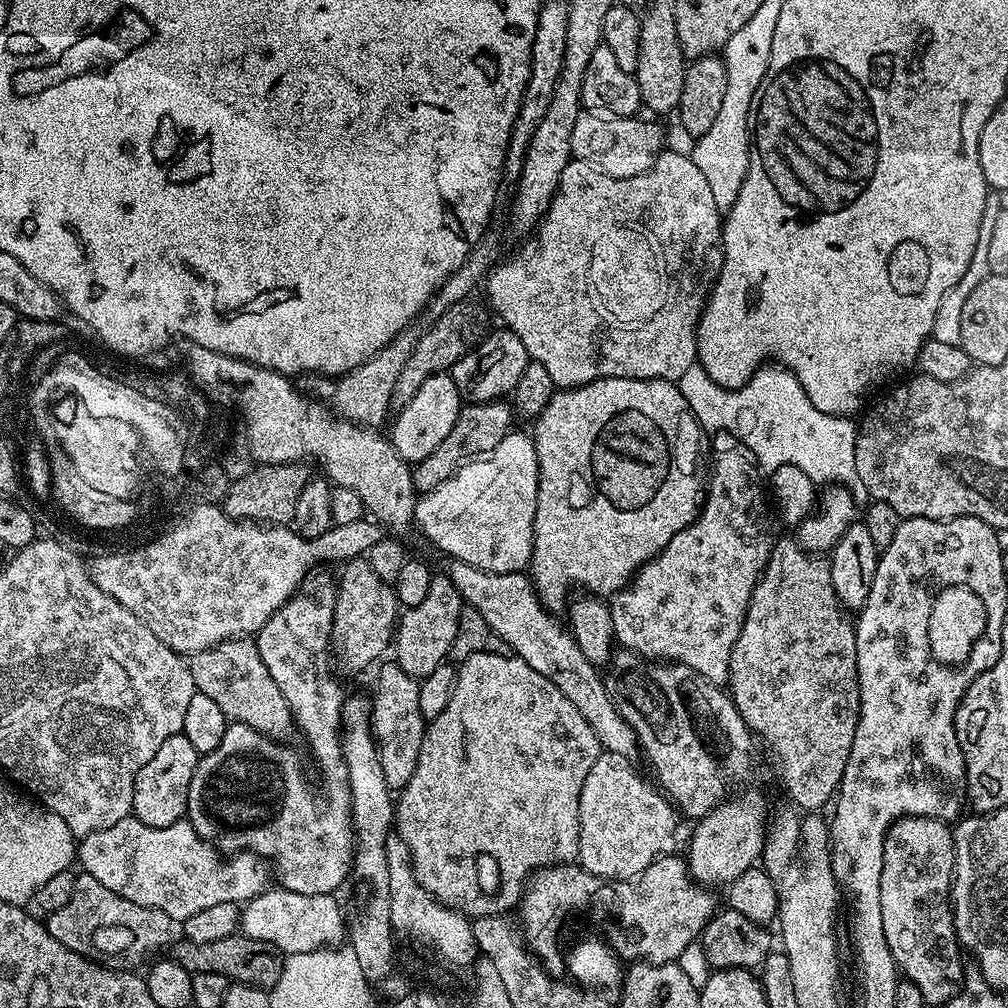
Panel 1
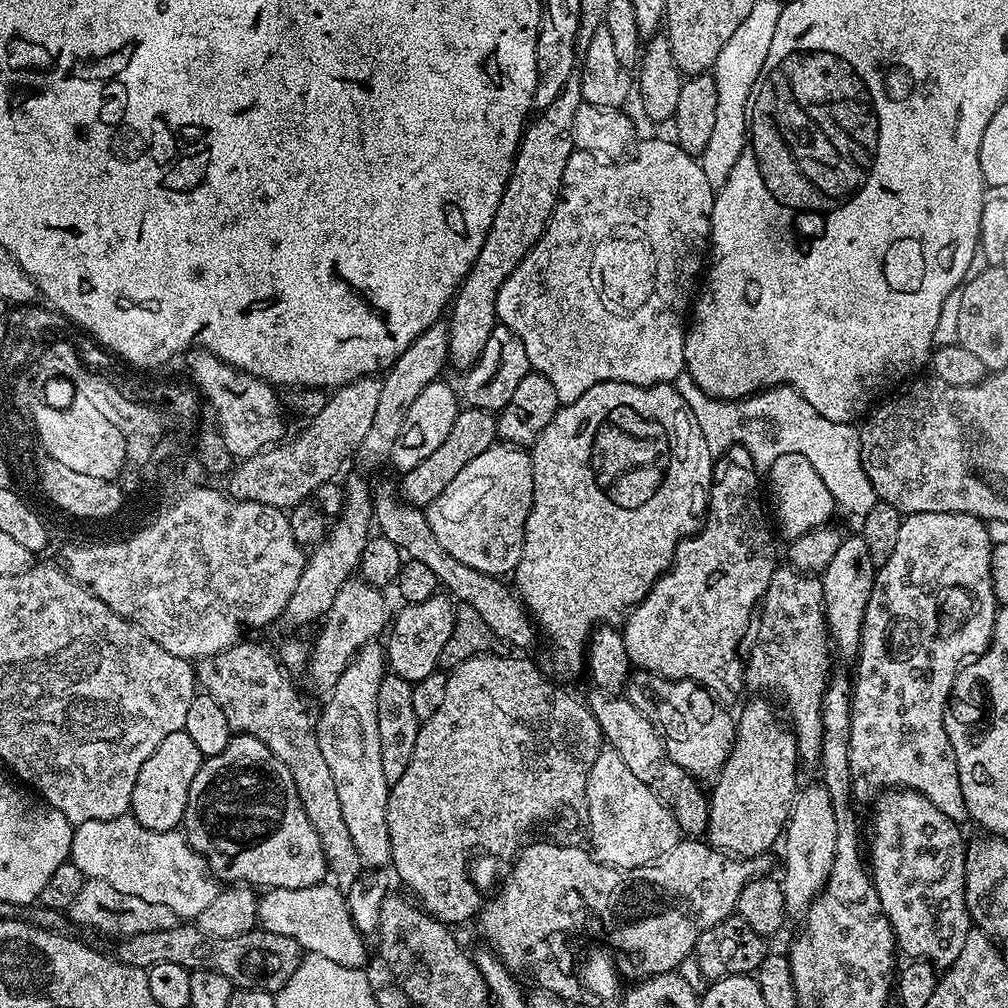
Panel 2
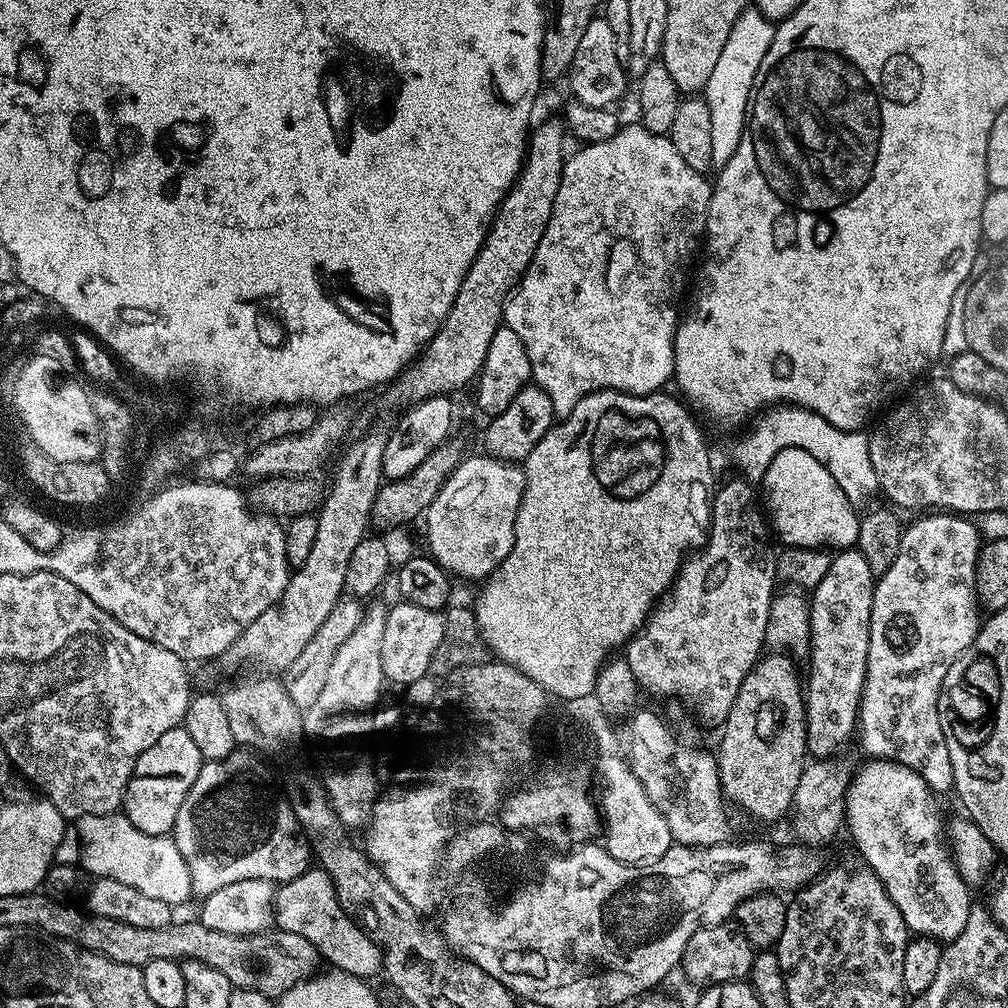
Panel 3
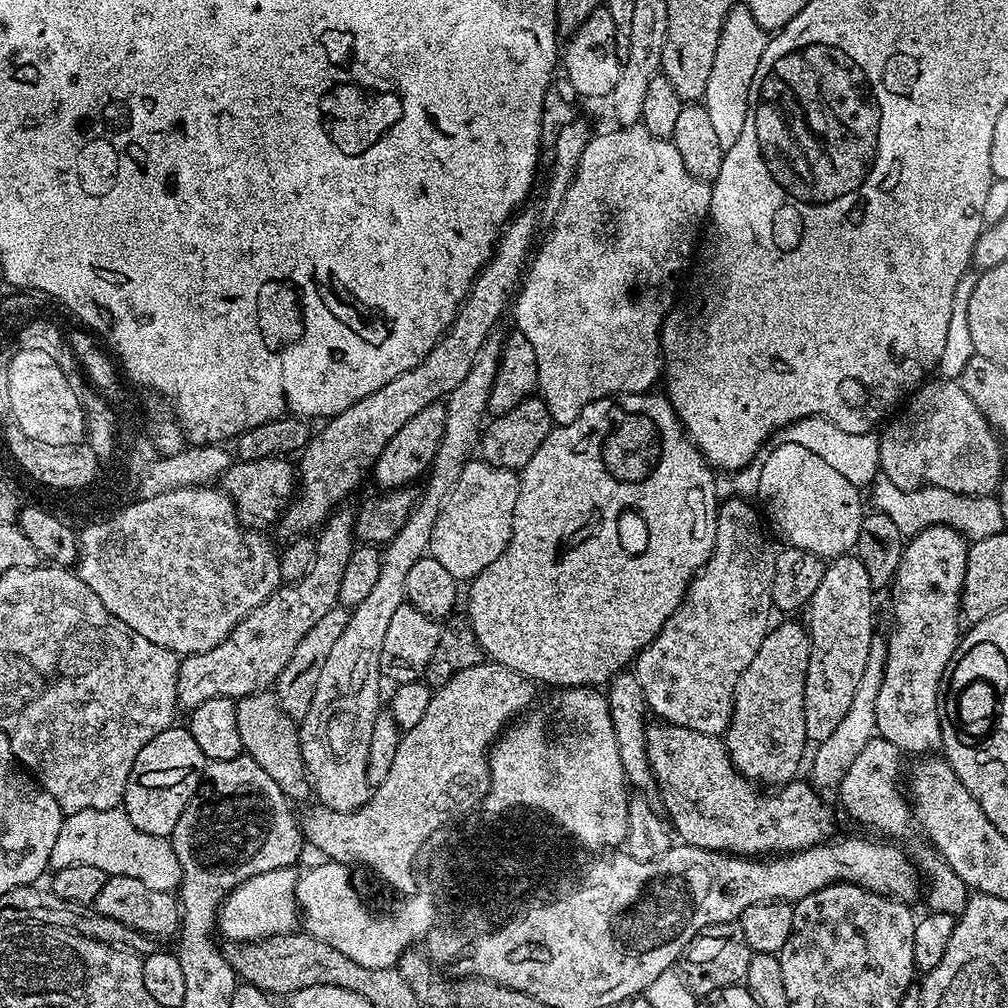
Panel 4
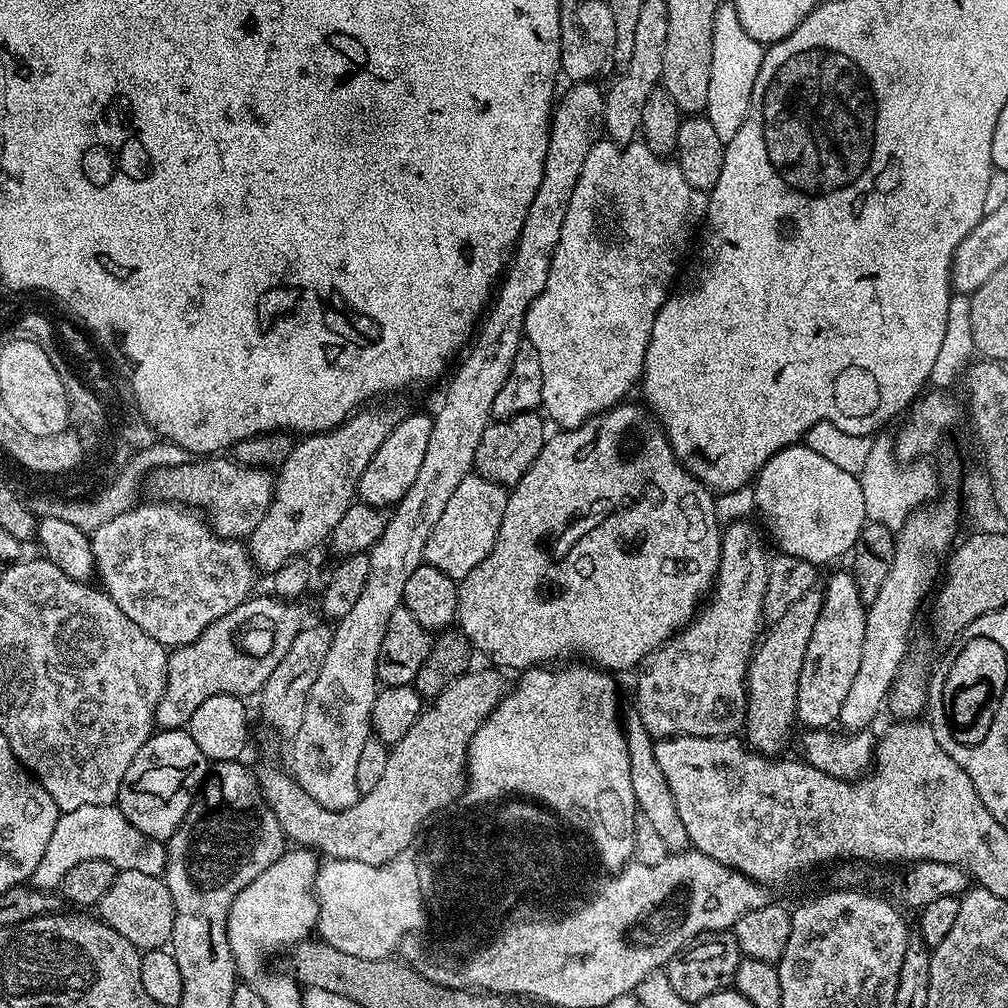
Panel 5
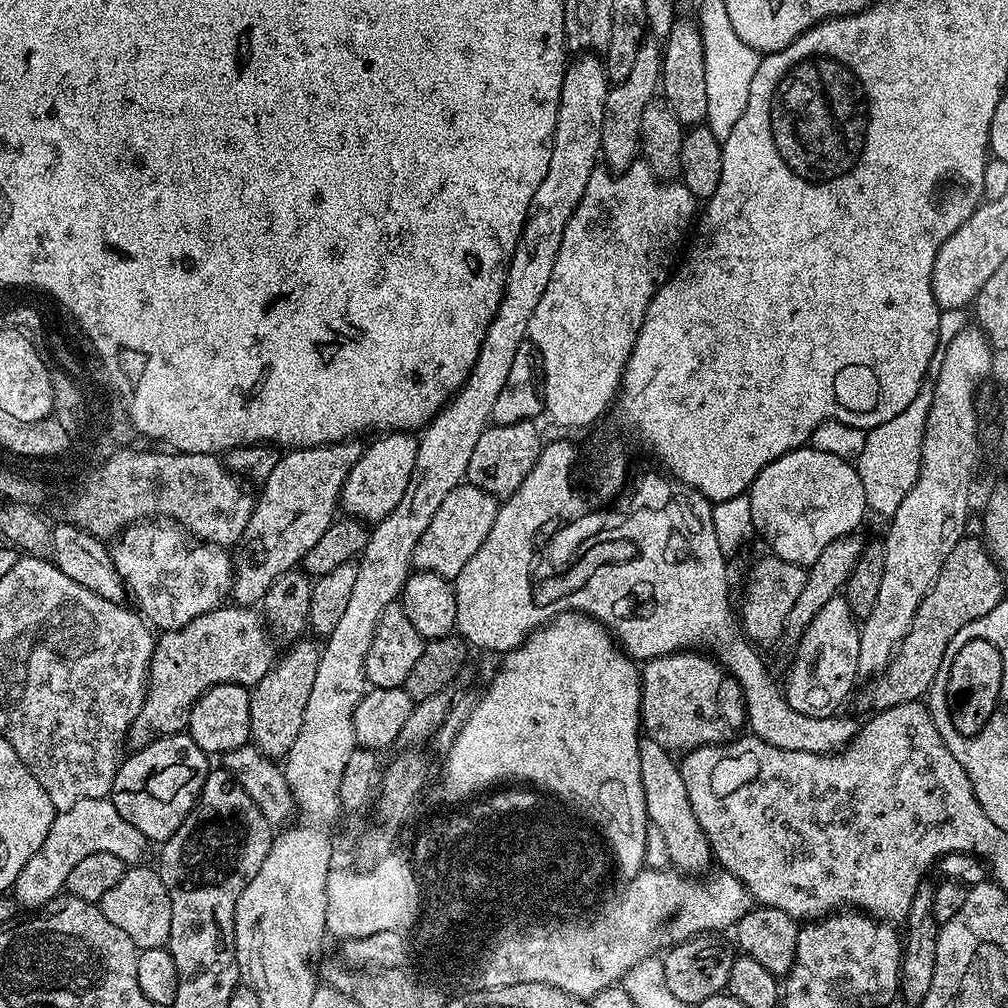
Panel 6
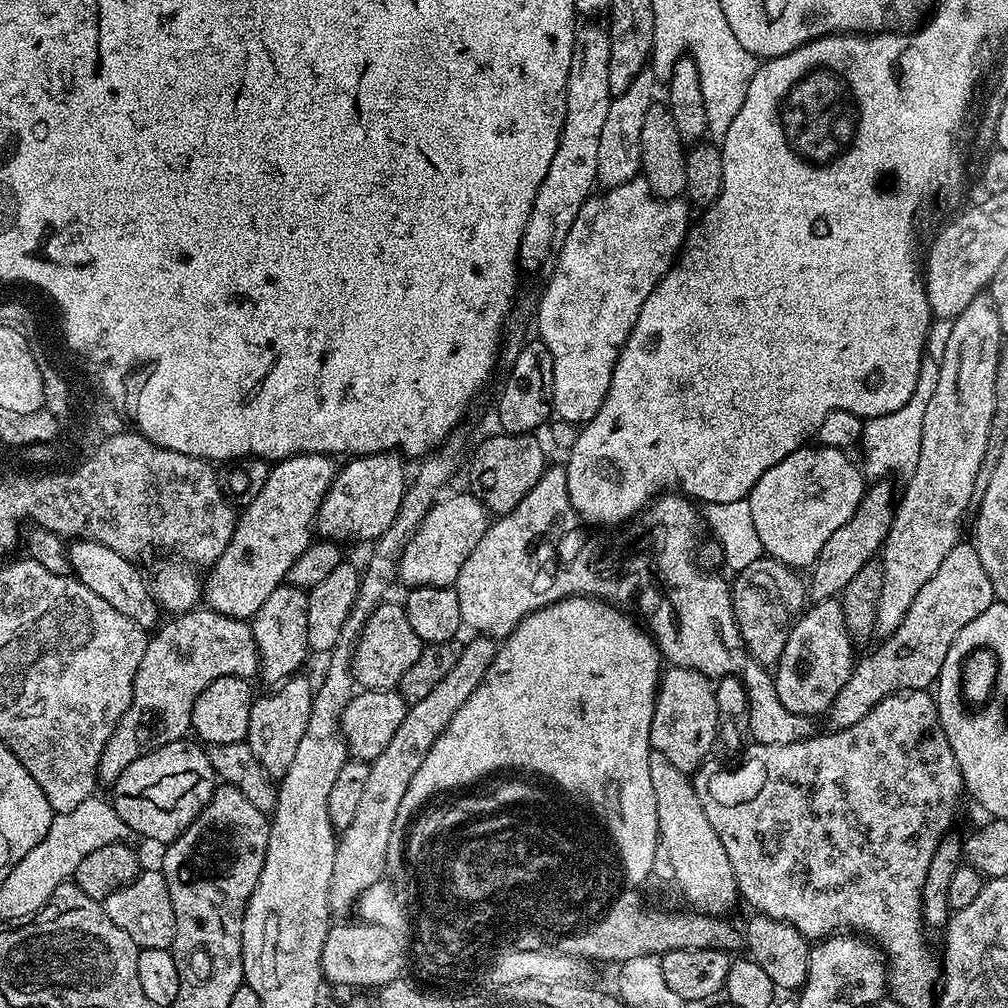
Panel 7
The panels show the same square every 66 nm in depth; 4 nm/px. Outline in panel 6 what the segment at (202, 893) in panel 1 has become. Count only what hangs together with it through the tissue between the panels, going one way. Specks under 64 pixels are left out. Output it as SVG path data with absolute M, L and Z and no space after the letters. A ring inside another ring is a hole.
M111 799L74 802L74 806L70 806L70 810L57 812L54 822L50 826L50 834L46 834L46 842L42 842L42 846L38 846L34 858L30 858L30 862L26 862L26 866L22 866L22 874L18 874L14 885L14 899L21 909L39 910L65 891L64 883L66 877L70 875L70 870L74 870L74 866L78 866L78 862L82 862L82 858L87 858L89 854L114 854L116 858L122 858L125 866L136 866L143 861L140 859L147 854L148 848L150 848L150 841L144 837L142 830L130 826L130 822L126 822L126 818L122 818L122 814L118 814Z

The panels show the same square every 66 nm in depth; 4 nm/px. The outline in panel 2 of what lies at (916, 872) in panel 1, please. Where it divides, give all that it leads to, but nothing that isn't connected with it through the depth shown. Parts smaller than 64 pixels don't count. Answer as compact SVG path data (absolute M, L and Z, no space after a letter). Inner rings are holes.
M906 788L895 790L885 790L875 797L876 805L872 808L872 864L870 860L870 875L872 884L876 888L878 898L882 902L882 910L892 927L892 933L896 936L896 946L901 953L904 952L912 960L926 960L937 970L946 970L962 954L962 945L966 943L966 938L970 931L970 921L968 919L968 907L966 906L966 894L964 893L964 854L966 851L966 836L960 833L961 825L957 821L951 820L934 802L930 802L920 792L913 792Z

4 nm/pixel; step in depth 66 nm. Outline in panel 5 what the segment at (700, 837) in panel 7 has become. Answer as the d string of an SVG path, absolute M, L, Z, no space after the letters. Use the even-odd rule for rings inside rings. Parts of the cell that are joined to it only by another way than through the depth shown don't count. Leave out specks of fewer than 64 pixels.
M629 711L622 720L624 737L626 738L626 754L630 754L630 782L634 785L634 798L639 815L654 826L659 837L672 852L683 852L689 847L686 826L682 826L682 818L678 818L678 810L674 806L674 794L670 794L670 786L666 782L666 774L662 774L658 766L658 758L654 758L656 749L654 738L642 726L642 718L635 711Z

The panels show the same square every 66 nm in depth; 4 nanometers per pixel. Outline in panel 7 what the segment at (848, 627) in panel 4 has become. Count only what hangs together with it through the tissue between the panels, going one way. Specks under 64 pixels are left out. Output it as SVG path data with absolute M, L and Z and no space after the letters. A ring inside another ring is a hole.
M839 599L817 600L811 607L793 623L786 638L786 650L782 650L780 661L774 666L774 679L778 702L782 702L786 710L816 718L819 712L820 715L827 713L838 690L850 678L854 641L844 625Z

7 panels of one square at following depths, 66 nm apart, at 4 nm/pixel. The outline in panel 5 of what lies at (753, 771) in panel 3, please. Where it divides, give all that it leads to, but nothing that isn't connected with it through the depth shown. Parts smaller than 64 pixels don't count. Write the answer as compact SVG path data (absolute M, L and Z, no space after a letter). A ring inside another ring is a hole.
M823 591L807 592L782 618L771 621L772 628L763 633L757 643L752 659L748 661L748 675L746 677L746 711L742 716L743 739L754 752L761 752L764 756L779 757L780 752L788 744L792 736L792 724L797 723L796 703L798 702L798 678L802 678L802 662L806 662L806 646L810 646L810 634L814 634L814 622L818 622L818 614L824 605Z

